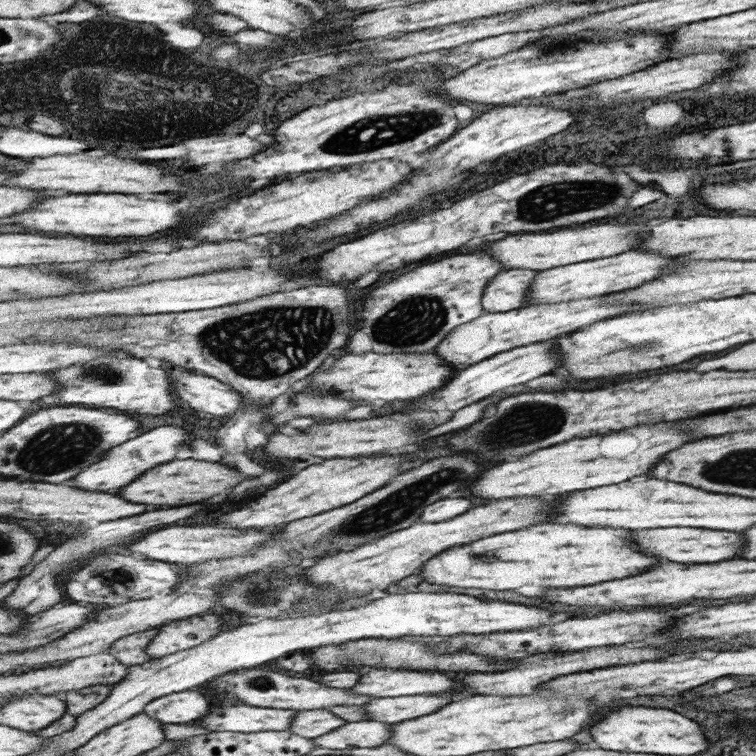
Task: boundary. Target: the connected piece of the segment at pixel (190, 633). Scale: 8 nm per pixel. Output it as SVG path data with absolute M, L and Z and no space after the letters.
M195 616L167 623L161 627L161 632L151 640L148 654L153 659L167 657L181 650L188 650L209 641L223 633L223 618L221 616Z

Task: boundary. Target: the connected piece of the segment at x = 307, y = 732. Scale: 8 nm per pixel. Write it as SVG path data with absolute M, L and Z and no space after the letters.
M315 709L299 711L295 716L295 723L289 730L305 738L313 739L325 736L347 724L349 724L347 719L337 716L329 709Z

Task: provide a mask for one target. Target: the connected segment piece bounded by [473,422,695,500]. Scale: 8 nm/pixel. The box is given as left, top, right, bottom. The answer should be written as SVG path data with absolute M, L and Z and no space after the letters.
M659 422L653 426L635 426L629 430L603 434L595 438L575 438L571 442L563 442L559 446L549 446L537 450L535 454L521 458L517 462L501 464L489 472L485 472L473 486L477 496L485 500L542 497L553 498L567 495L575 490L589 490L609 484L619 484L629 480L631 476L645 474L651 466L655 466L667 452L677 450L679 446L693 442L695 436L679 430L675 422Z

